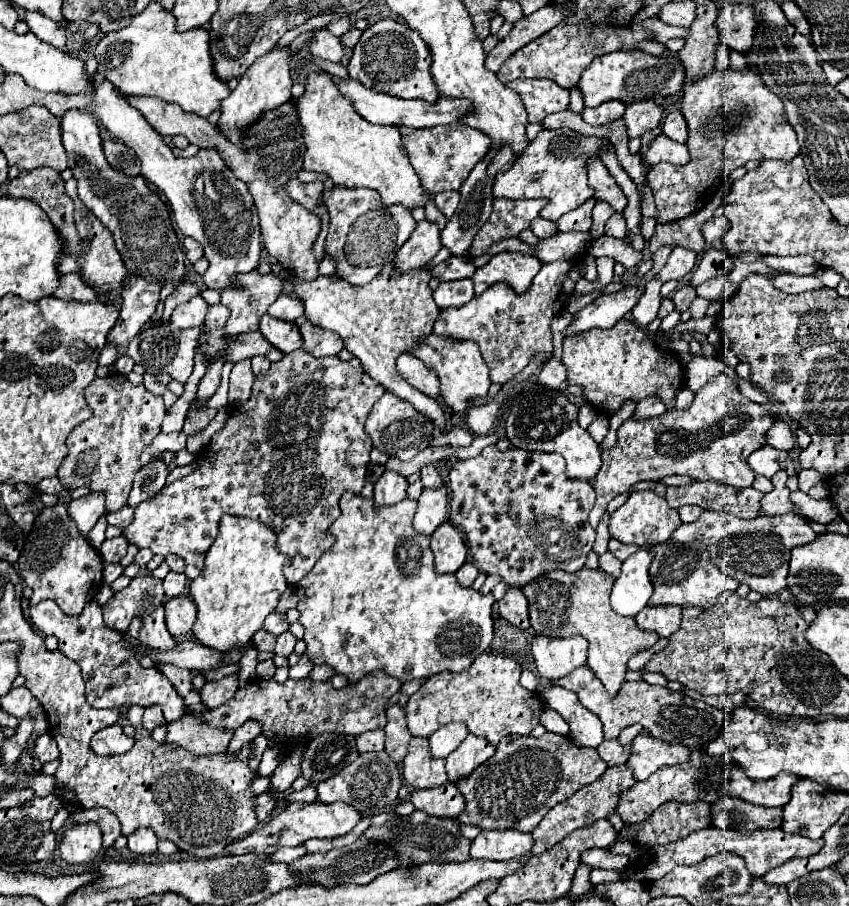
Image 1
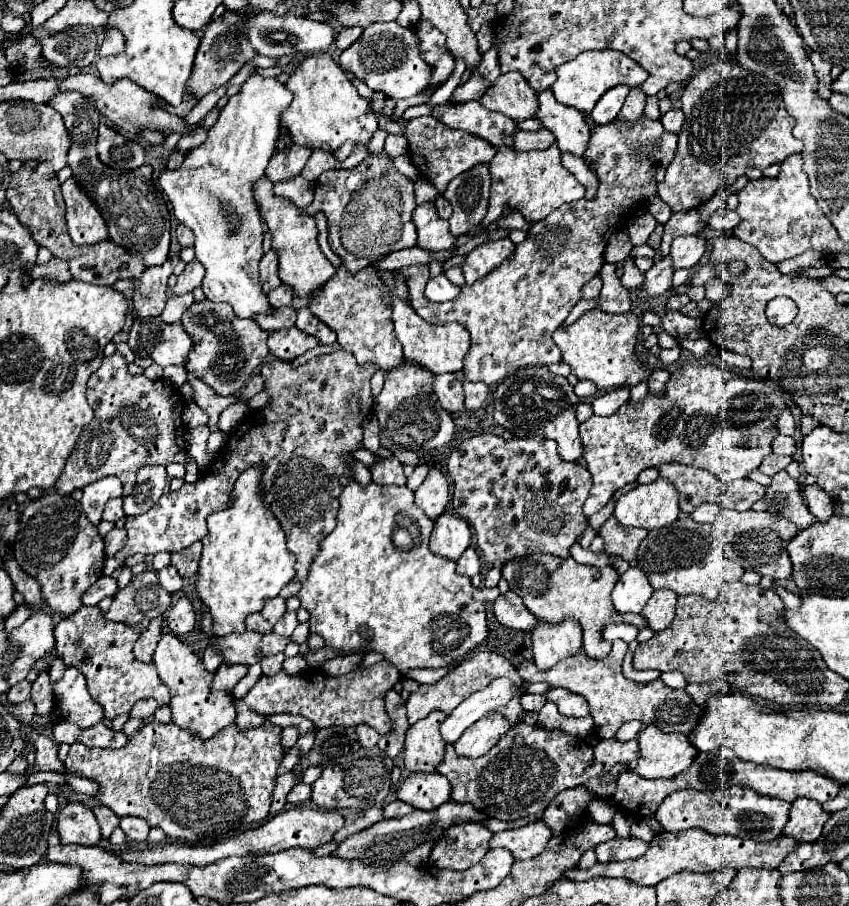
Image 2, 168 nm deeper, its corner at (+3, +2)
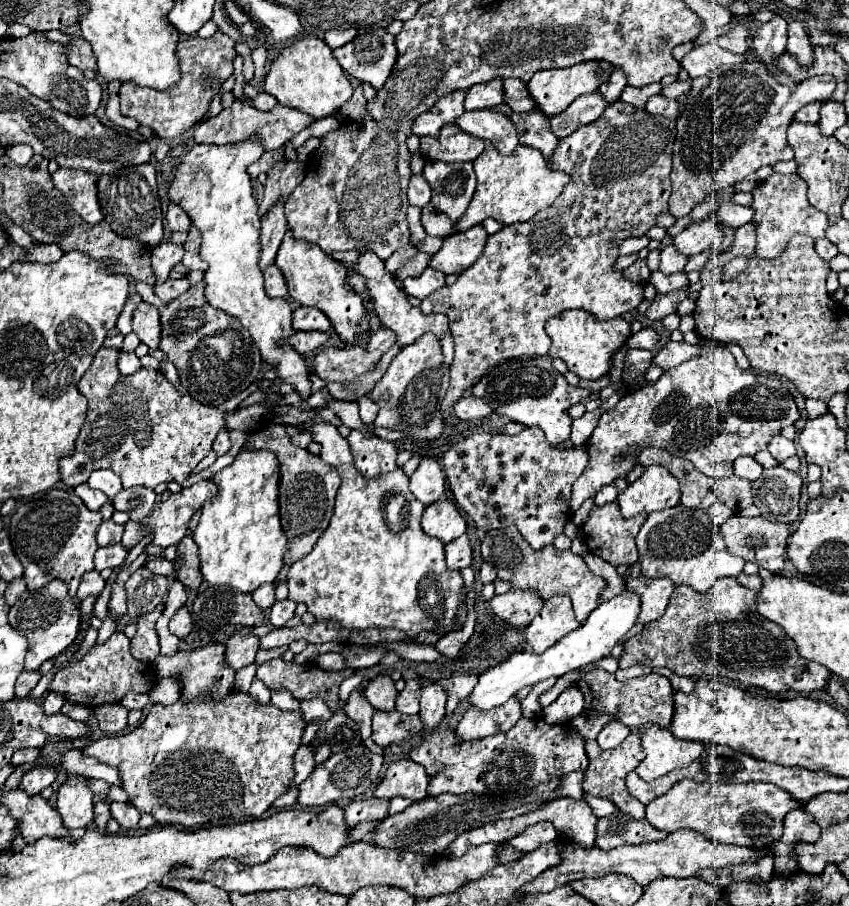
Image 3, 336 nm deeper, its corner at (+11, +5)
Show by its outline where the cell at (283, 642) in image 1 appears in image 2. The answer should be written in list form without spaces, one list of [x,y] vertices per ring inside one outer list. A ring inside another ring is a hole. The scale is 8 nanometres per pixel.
[[[285,612],[285,614],[281,616],[281,620],[275,624],[273,632],[279,634],[279,636],[291,636],[297,624],[299,624],[299,622],[297,622],[297,612]]]

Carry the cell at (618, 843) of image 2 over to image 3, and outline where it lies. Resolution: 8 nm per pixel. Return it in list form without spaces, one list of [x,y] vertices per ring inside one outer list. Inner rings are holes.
[[[619,811],[613,817],[599,819],[595,845],[599,849],[607,851],[607,849],[615,849],[621,845],[641,845],[647,841],[665,839],[665,837],[667,837],[667,833],[649,825],[647,819],[635,821]]]

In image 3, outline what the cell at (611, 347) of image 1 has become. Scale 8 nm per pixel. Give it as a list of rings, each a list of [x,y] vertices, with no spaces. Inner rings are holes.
[[[563,311],[545,323],[545,331],[551,337],[551,359],[563,359],[569,371],[573,371],[579,379],[601,379],[609,373],[609,361],[613,353],[623,347],[631,335],[631,327],[623,317],[599,321],[585,311]]]

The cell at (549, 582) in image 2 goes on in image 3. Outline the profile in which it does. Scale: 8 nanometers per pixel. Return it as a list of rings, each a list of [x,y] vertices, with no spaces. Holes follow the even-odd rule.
[[[515,527],[501,529],[501,531],[489,531],[487,535],[483,535],[481,555],[487,563],[491,563],[497,569],[497,577],[501,581],[511,583],[513,589],[537,591],[543,601],[555,595],[571,597],[575,617],[579,623],[583,623],[589,617],[589,613],[599,605],[599,595],[607,585],[603,577],[597,577],[591,573],[583,557],[573,555],[571,551],[557,551],[553,545],[547,545],[541,551],[535,551]]]

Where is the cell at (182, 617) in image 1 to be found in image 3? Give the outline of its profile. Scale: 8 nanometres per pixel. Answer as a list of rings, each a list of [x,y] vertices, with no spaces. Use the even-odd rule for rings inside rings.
[[[181,607],[181,609],[171,617],[171,621],[169,621],[169,631],[171,631],[173,635],[177,635],[179,639],[187,637],[189,631],[191,631],[191,627],[193,627],[193,623],[191,623],[191,615],[189,615],[187,607]]]

